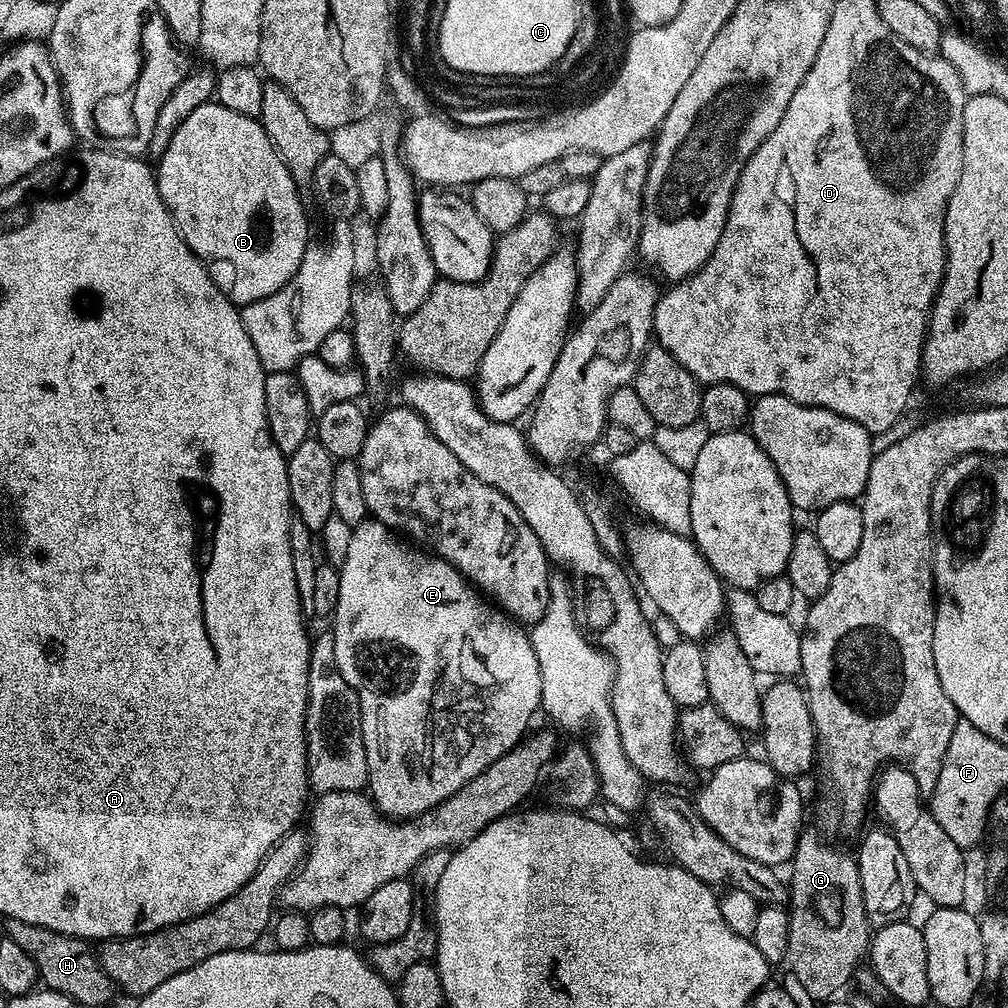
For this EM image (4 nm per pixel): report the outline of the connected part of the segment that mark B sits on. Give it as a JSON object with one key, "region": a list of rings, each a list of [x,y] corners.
{"region":[[[215,102],[198,106],[198,110],[194,110],[194,114],[190,114],[190,118],[186,118],[182,122],[182,126],[178,126],[178,130],[170,138],[166,150],[158,157],[158,167],[155,169],[155,174],[160,197],[168,208],[168,212],[172,215],[172,221],[176,223],[180,237],[186,242],[186,246],[190,246],[192,253],[204,261],[213,282],[218,286],[218,290],[222,290],[222,294],[226,294],[226,298],[233,304],[243,306],[258,302],[262,298],[270,298],[270,294],[282,290],[282,286],[286,286],[286,282],[290,282],[290,278],[294,278],[298,266],[302,266],[304,252],[310,243],[308,216],[304,213],[303,202],[300,201],[301,189],[297,188],[294,178],[290,178],[290,170],[286,170],[282,158],[270,142],[270,138],[259,119],[246,118],[246,114],[226,110],[226,106]]]}

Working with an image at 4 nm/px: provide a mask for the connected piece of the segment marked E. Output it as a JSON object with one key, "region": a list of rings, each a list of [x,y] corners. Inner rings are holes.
{"region":[[[371,518],[362,521],[358,527],[352,529],[350,547],[346,550],[346,562],[342,562],[342,566],[338,569],[340,573],[338,606],[330,620],[332,623],[330,639],[334,642],[334,662],[342,678],[346,678],[346,682],[358,694],[360,703],[362,742],[366,742],[366,766],[368,767],[366,788],[370,793],[372,803],[385,816],[396,822],[410,820],[414,816],[430,811],[458,790],[462,790],[466,782],[478,778],[478,774],[482,774],[482,770],[498,762],[502,754],[516,747],[521,740],[525,739],[529,731],[528,723],[535,718],[536,712],[538,716],[541,711],[540,695],[542,694],[542,678],[538,670],[538,658],[534,654],[531,635],[508,613],[500,611],[495,604],[485,599],[473,585],[464,579],[464,575],[453,564],[411,543],[408,545],[403,542],[408,543],[401,539],[393,529]]]}

